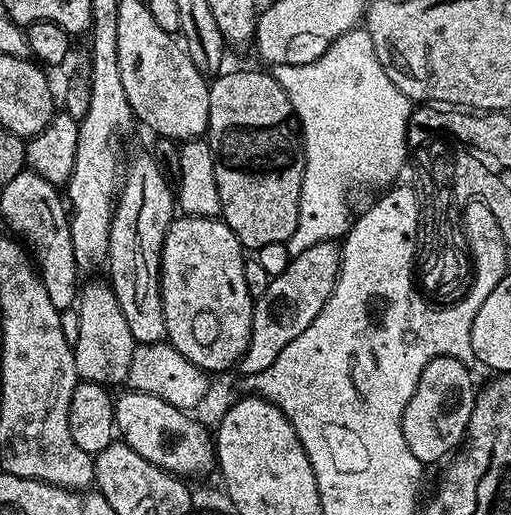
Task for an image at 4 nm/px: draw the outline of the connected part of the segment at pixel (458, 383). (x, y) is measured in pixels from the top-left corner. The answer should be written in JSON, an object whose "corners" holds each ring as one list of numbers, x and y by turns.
{"corners":[[433,357,424,371,420,371,420,383,416,383,416,391,412,391,408,407,404,407,402,430,408,451,412,451,424,467,430,467,437,461,445,462,465,442,476,396,476,384,470,378,470,368,467,362,455,357]]}

